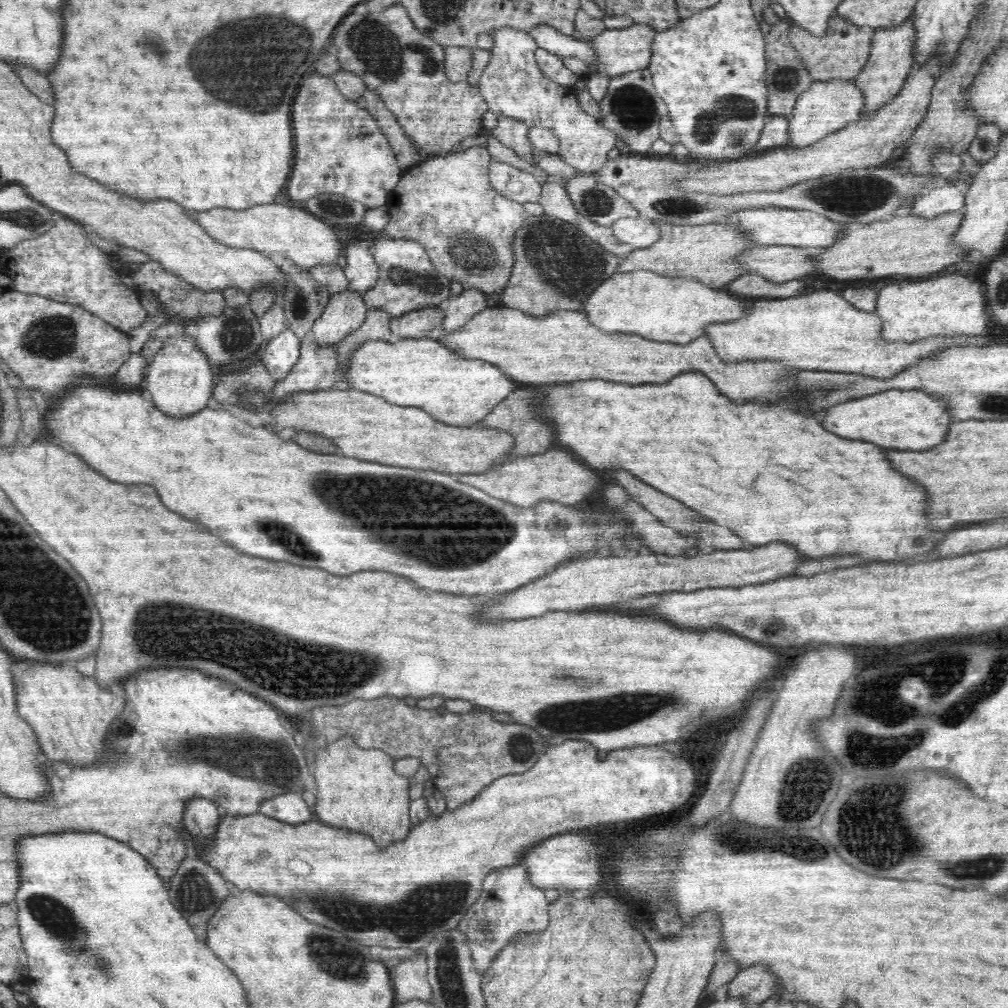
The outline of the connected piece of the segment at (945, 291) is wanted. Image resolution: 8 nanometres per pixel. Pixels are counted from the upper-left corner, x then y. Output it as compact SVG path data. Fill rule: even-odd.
M962 272L920 282L886 285L877 297L873 312L882 317L882 336L888 341L916 342L932 336L956 336L957 333L976 336L993 324L988 313L986 289Z

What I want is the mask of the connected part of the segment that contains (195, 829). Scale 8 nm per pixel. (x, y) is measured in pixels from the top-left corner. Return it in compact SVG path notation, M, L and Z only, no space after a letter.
M190 800L188 810L184 814L184 826L188 829L190 837L194 839L197 850L206 850L207 844L215 837L217 824L222 815L216 812L216 806L208 804L208 800Z

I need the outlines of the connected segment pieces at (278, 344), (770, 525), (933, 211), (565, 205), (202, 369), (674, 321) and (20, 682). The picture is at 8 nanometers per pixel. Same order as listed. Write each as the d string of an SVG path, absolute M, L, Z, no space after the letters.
M286 326L278 336L271 338L266 345L261 360L269 369L272 379L278 382L288 376L288 372L294 368L301 353L300 340L290 327Z
M688 372L676 376L666 383L629 385L612 383L606 380L592 379L576 383L558 383L543 385L546 393L546 415L555 419L555 428L558 428L560 448L571 448L574 456L584 462L588 467L600 474L610 473L610 470L623 470L642 479L646 484L656 490L666 493L668 496L683 502L686 506L696 510L716 524L729 528L742 539L754 546L766 546L772 544L772 540L784 540L792 546L796 546L797 554L806 560L820 560L824 556L834 554L860 554L874 562L898 562L904 558L914 558L916 554L934 552L934 540L930 538L930 530L926 530L926 518L924 518L924 488L920 488L916 482L906 478L899 471L892 470L890 462L884 458L880 446L868 444L862 440L846 440L832 432L826 432L820 426L820 420L814 420L784 408L740 408L740 404L732 404L732 400L724 400L720 391L716 390L712 382L700 372Z
M942 184L930 192L920 194L908 211L916 216L940 216L944 212L962 210L964 197L964 192L957 185Z
M551 176L547 181L540 182L540 185L539 203L544 207L545 213L577 226L580 216L563 186L563 179Z
M192 337L167 339L148 365L144 391L161 414L182 420L207 408L214 388L211 369L208 358L197 348Z
M646 270L630 275L614 271L612 278L595 290L584 311L595 327L606 333L640 335L651 341L683 345L704 335L707 324L740 318L747 311L744 301L725 288L710 288L692 278L662 276Z
M15 660L11 672L16 684L16 708L22 720L32 728L39 738L40 748L50 761L70 764L71 766L92 766L108 756L106 751L106 734L110 732L112 722L122 715L126 701L113 695L110 690L100 690L92 677L82 676L76 668L36 664L26 660Z

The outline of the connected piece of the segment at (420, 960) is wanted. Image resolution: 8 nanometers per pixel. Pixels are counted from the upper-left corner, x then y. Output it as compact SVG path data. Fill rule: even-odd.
M418 949L420 954L413 961L403 960L391 964L389 975L391 984L396 992L396 1004L410 1000L426 1000L434 1003L433 993L427 977L428 967L426 953Z

